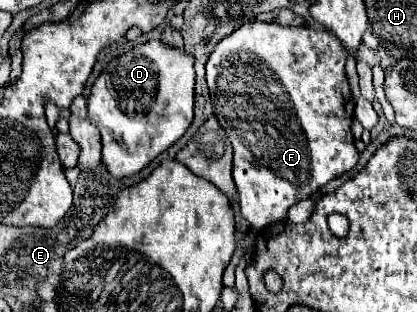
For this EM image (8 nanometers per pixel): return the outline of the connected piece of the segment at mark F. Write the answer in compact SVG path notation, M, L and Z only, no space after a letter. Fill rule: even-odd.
M263 21L243 23L229 37L221 39L221 43L217 43L213 53L209 55L209 61L207 61L207 87L209 87L211 103L213 103L213 109L215 109L213 113L219 119L221 127L227 131L227 137L229 137L229 141L233 145L233 151L235 151L235 157L233 157L233 181L235 181L237 195L239 195L239 207L241 207L243 217L251 223L253 231L259 233L265 227L283 221L285 213L287 213L287 209L291 205L307 199L319 187L323 187L331 179L339 177L341 173L349 171L359 161L359 151L353 145L353 133L351 133L351 121L353 121L355 103L353 103L353 97L351 97L351 91L349 91L349 85L347 85L347 77L345 77L345 59L347 59L345 47L341 45L341 41L337 37L333 37L327 31L315 31L311 27L283 27L279 23L263 23ZM291 113L295 115L301 131L295 131L295 123L291 123Z

